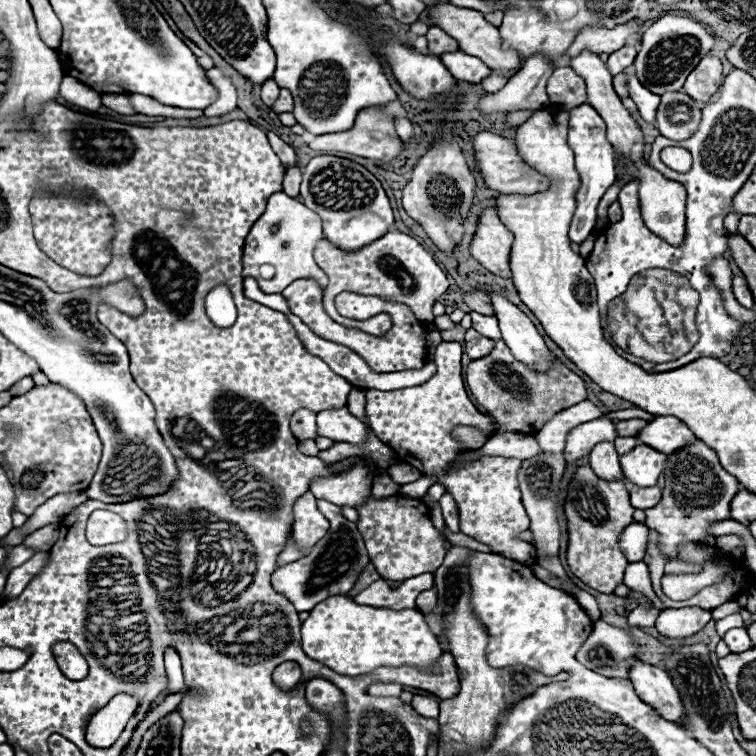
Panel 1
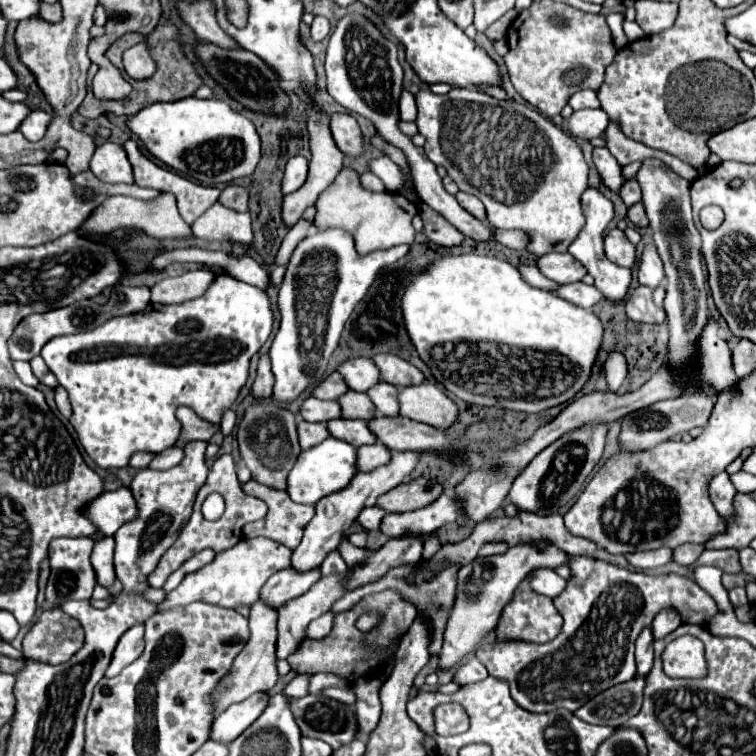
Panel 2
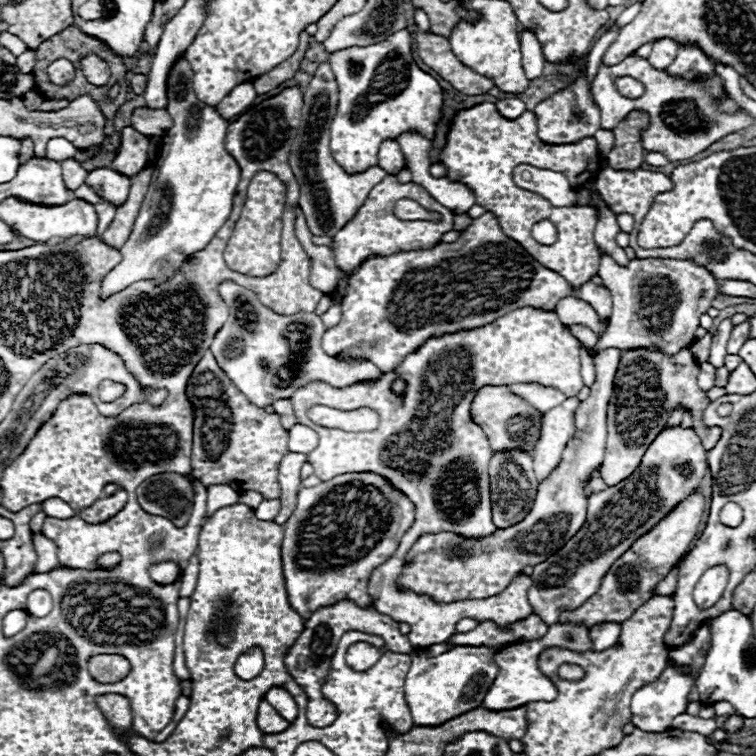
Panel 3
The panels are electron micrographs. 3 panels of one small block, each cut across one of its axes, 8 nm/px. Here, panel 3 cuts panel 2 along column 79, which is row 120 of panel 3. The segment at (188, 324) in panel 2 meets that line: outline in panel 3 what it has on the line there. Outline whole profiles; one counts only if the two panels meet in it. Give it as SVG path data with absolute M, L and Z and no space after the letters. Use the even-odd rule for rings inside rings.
M408 30L394 32L384 42L366 46L366 48L346 48L330 54L328 60L336 82L338 82L338 110L332 120L332 140L330 150L334 160L342 164L348 172L360 172L368 166L378 164L378 148L386 138L396 138L400 132L416 128L426 138L434 138L436 122L442 118L440 106L442 106L442 88L430 74L422 72L416 62L412 60L412 34Z

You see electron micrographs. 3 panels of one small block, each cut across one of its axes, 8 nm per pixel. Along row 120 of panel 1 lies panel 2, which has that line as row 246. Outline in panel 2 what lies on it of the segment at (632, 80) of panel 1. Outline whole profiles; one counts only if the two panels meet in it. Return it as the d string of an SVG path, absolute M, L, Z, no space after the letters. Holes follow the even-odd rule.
M648 244L644 248L644 254L642 254L640 266L638 266L638 280L640 280L640 284L644 284L648 288L664 286L664 280L666 280L664 266L662 266L662 260L660 260L654 244Z

